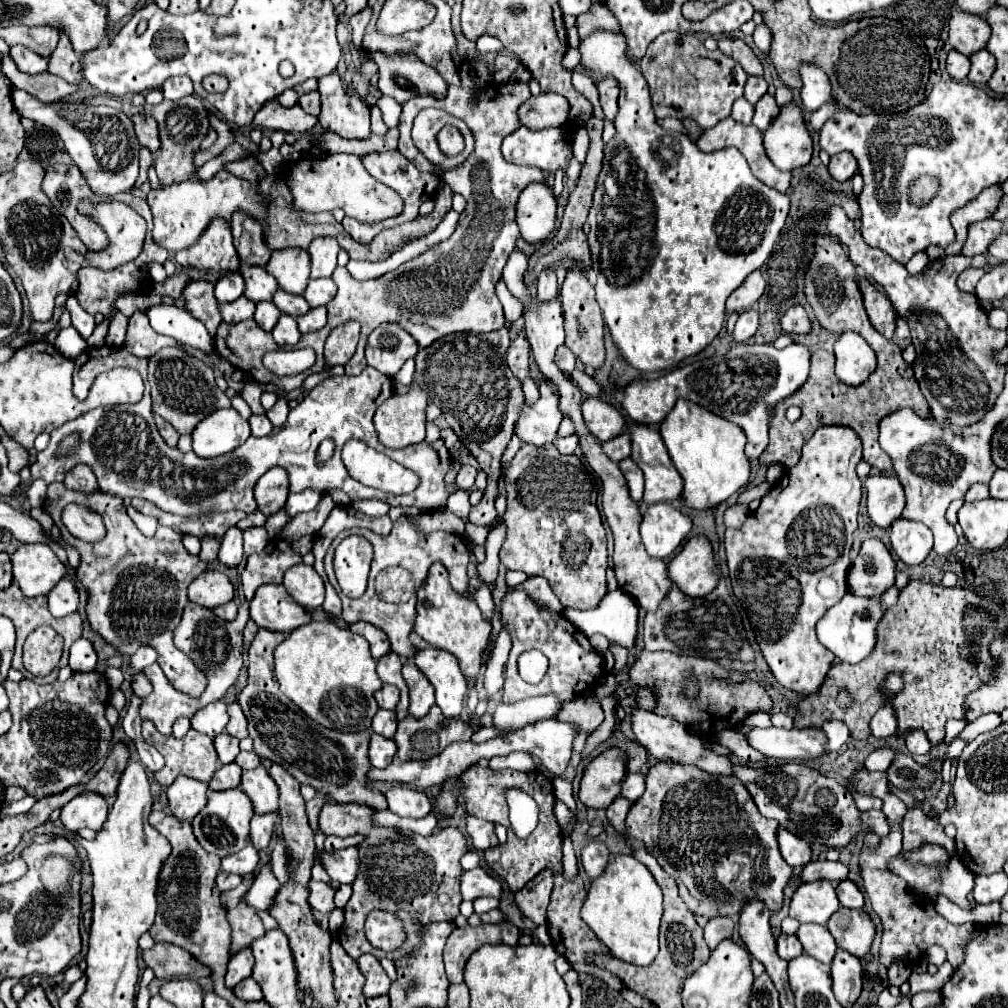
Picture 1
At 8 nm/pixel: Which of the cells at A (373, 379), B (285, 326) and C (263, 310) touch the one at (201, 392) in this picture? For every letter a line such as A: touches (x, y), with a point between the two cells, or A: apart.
A: touches (150, 387)
B: apart
C: apart

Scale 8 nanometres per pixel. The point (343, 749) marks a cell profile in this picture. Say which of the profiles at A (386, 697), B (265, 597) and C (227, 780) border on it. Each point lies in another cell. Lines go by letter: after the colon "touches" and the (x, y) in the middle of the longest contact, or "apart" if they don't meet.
A: apart
B: touches (272, 630)
C: apart

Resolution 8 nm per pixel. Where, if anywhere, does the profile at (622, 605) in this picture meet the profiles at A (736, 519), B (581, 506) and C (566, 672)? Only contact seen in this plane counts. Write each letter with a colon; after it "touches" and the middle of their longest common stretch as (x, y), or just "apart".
A: apart
B: touches (589, 607)
C: touches (574, 625)

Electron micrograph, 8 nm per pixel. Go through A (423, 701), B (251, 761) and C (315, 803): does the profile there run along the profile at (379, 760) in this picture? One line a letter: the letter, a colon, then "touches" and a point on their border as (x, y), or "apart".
A: apart
B: apart
C: apart

